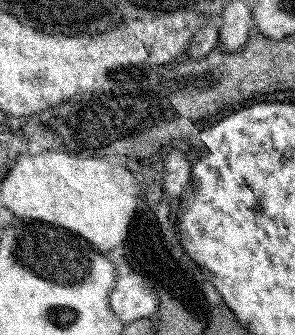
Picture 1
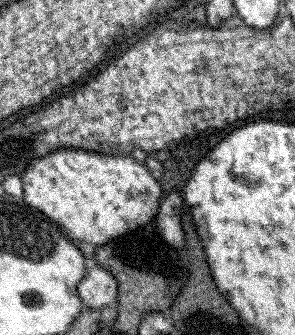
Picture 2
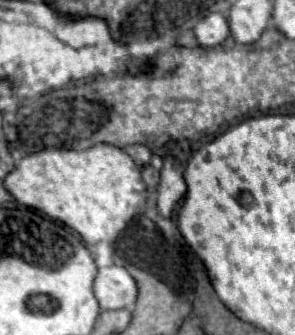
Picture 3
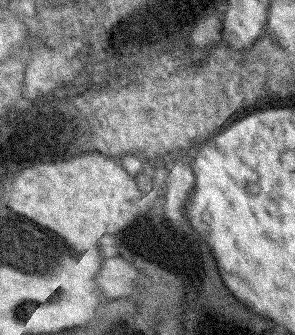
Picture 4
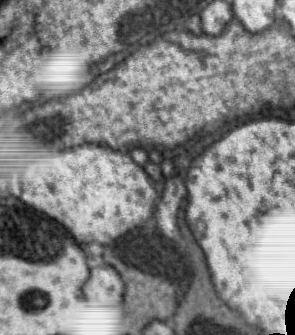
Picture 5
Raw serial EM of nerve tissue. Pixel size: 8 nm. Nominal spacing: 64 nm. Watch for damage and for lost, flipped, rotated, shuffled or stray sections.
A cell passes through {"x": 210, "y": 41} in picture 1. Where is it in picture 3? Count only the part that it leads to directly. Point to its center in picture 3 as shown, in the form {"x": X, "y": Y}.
{"x": 211, "y": 31}

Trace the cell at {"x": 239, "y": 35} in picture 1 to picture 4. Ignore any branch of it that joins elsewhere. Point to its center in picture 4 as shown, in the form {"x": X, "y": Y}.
{"x": 246, "y": 19}

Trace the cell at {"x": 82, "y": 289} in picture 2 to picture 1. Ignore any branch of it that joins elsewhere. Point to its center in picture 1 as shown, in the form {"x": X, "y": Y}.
{"x": 134, "y": 299}

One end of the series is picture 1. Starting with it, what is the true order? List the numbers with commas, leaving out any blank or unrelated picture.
1, 3, 4, 5, 2

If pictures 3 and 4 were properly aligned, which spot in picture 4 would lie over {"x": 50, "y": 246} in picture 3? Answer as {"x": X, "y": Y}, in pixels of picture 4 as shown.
{"x": 42, "y": 255}

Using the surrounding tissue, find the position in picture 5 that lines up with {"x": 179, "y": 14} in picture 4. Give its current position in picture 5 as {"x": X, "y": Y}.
{"x": 187, "y": 5}

